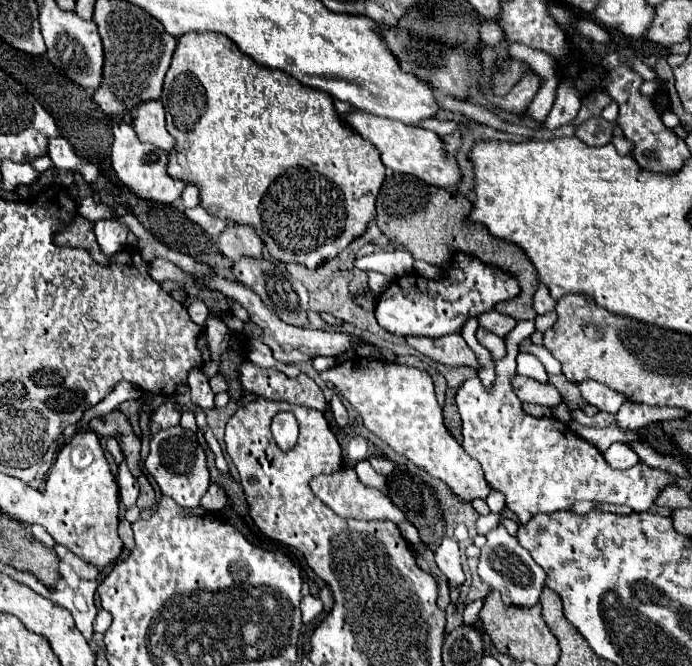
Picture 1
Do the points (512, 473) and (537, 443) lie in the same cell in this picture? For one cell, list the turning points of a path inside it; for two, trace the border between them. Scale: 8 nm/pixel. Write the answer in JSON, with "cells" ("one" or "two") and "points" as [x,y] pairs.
{"cells":"one","points":[[526,456]]}

